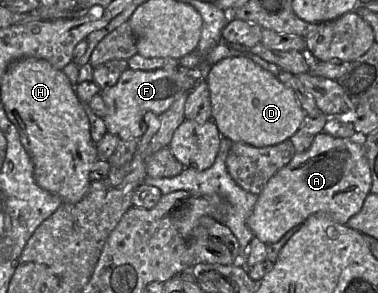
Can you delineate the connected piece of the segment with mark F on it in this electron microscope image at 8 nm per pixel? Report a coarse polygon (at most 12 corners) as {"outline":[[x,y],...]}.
{"outline":[[127,68],[101,90],[107,132],[120,140],[147,131],[200,81],[197,68]]}

